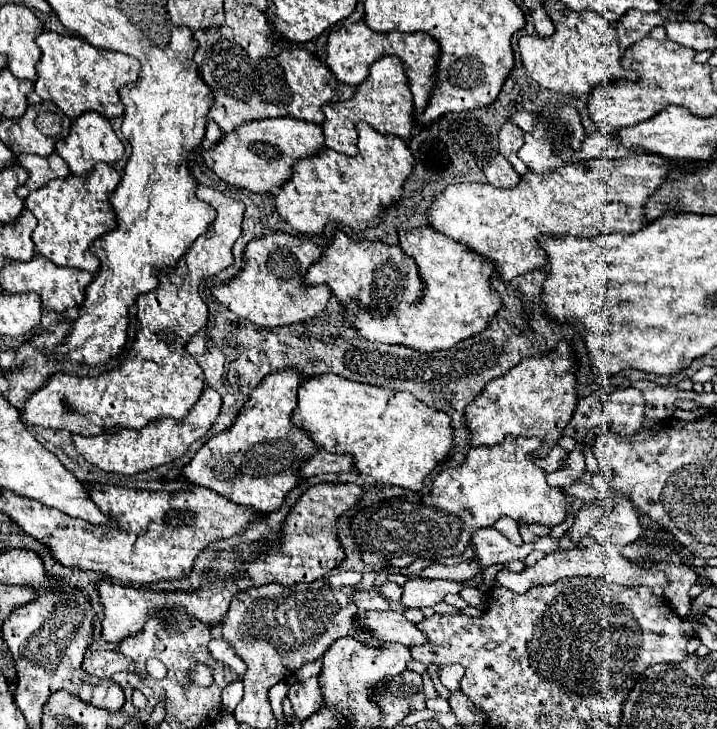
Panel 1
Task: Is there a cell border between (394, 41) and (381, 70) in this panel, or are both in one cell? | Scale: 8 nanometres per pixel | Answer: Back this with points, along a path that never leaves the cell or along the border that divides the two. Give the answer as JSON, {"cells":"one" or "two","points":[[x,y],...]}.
{"cells":"two","points":[[355,87],[367,79],[369,66],[373,62],[376,62],[383,56],[397,56],[403,63],[405,76],[411,89],[415,105],[414,113]]}

